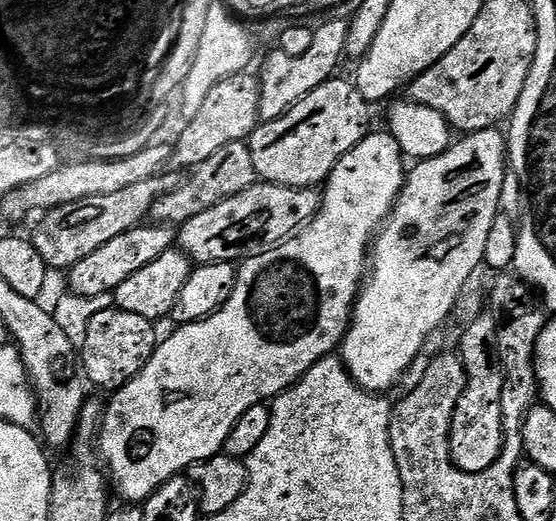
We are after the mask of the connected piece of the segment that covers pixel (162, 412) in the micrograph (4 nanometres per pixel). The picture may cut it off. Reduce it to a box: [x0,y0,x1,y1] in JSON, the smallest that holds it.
[96,132,408,504]

